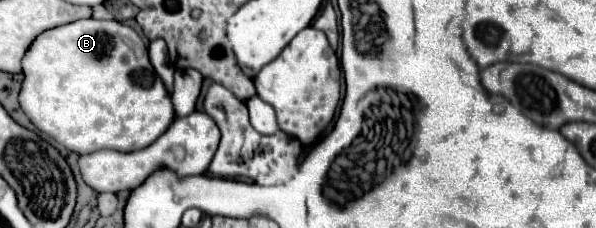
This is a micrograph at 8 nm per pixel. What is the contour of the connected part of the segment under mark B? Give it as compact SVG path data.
M79 19L41 33L23 57L23 73L25 81L19 95L21 109L37 129L49 133L55 141L79 155L99 149L145 149L161 137L175 119L171 93L165 89L161 77L157 77L149 61L147 45L131 27L119 21Z

